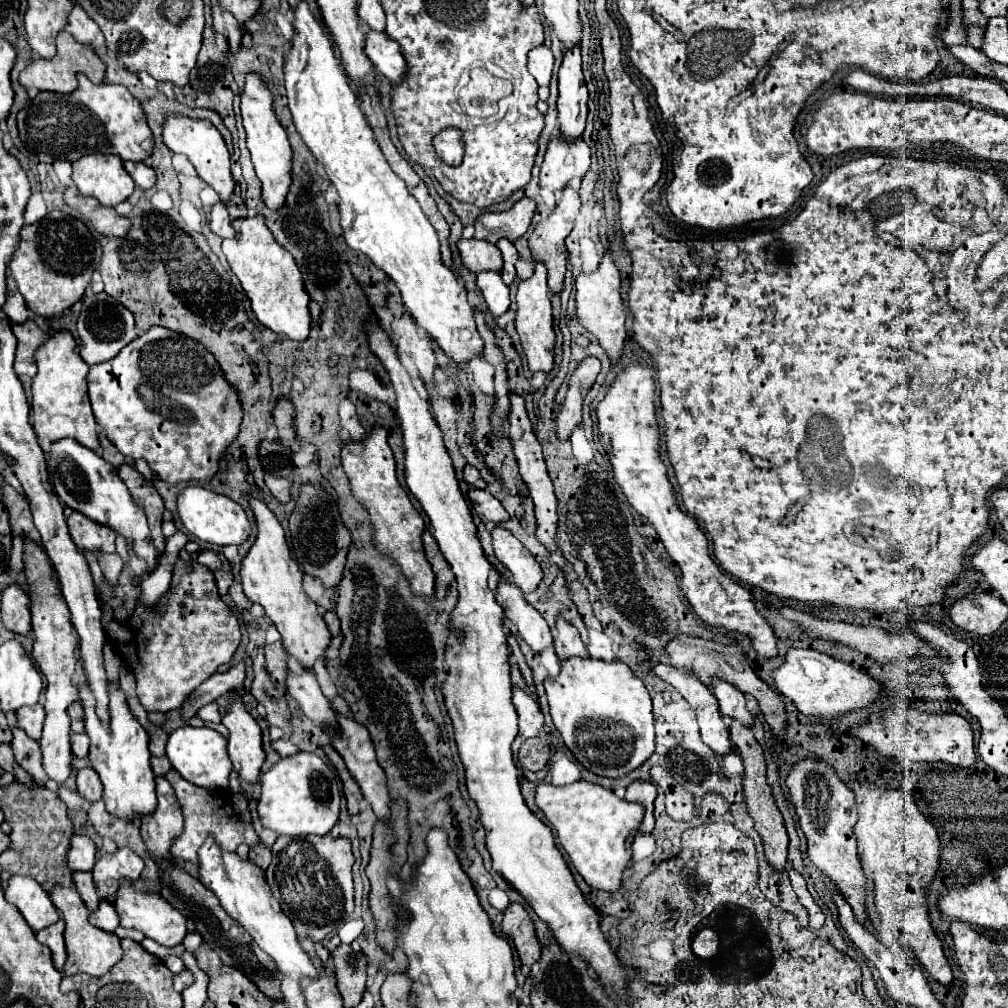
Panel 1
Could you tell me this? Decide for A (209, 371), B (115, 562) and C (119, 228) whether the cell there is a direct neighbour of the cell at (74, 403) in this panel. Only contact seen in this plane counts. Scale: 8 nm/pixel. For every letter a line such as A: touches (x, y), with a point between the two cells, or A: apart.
A: touches (89, 399)
B: apart
C: apart

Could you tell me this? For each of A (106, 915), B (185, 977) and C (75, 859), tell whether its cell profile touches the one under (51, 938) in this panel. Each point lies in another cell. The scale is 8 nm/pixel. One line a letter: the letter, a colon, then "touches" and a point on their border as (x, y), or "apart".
A: apart
B: apart
C: apart

